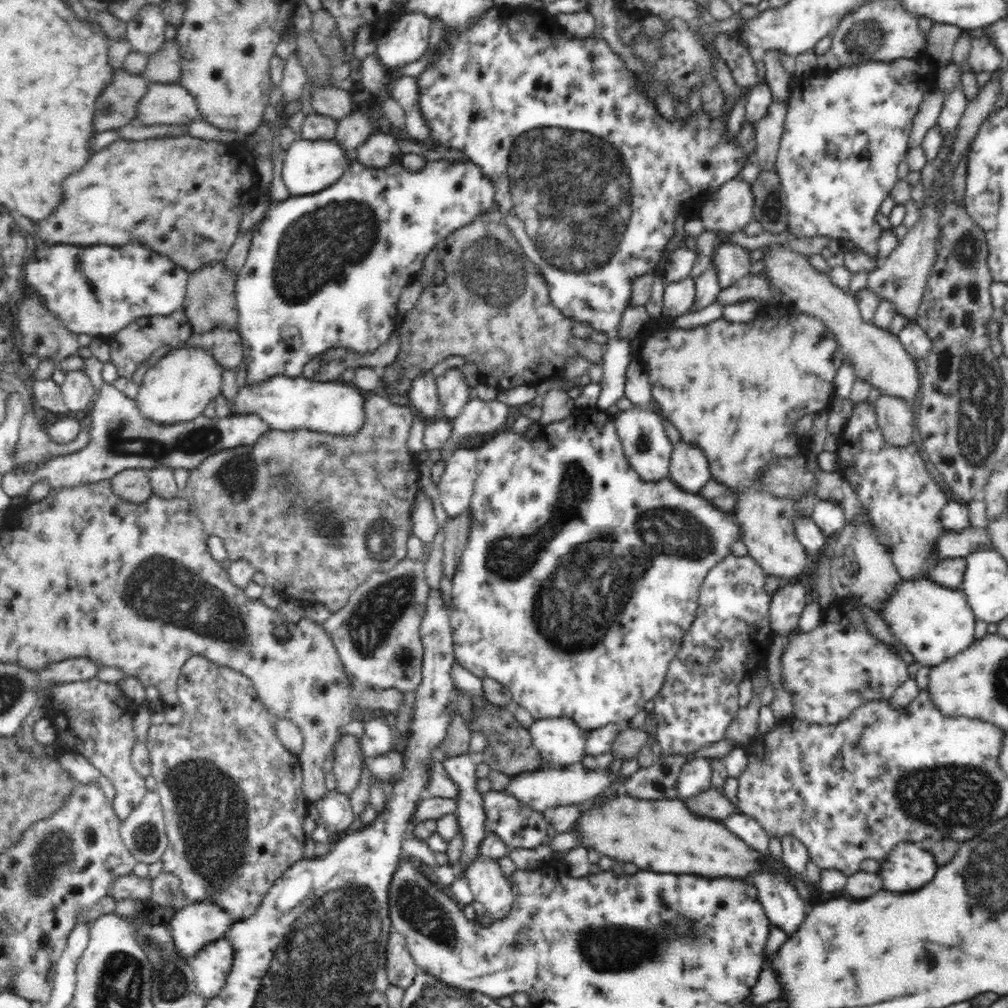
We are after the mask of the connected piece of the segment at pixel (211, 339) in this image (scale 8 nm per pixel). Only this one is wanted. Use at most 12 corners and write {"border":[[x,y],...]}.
{"border":[[215,330],[194,334],[192,347],[210,351],[225,369],[243,363],[238,331]]}

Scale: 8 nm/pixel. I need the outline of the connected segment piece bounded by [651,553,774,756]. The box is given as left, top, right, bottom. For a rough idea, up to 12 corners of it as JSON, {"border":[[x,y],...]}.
{"border":[[724,557],[653,698],[664,755],[724,739],[767,662],[770,596]]}

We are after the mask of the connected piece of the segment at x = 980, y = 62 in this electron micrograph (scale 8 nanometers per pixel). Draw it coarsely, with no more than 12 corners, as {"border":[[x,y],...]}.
{"border":[[987,34],[974,36],[967,58],[975,73],[1003,66]]}

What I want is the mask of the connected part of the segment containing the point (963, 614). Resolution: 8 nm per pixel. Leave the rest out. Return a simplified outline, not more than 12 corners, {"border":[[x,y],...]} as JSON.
{"border":[[902,581],[884,620],[923,666],[966,650],[962,589]]}

